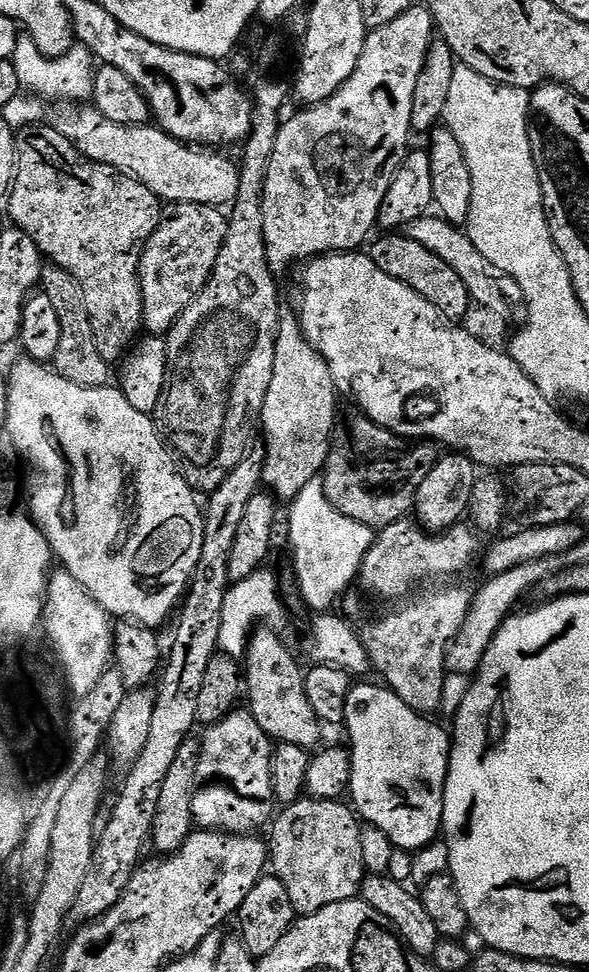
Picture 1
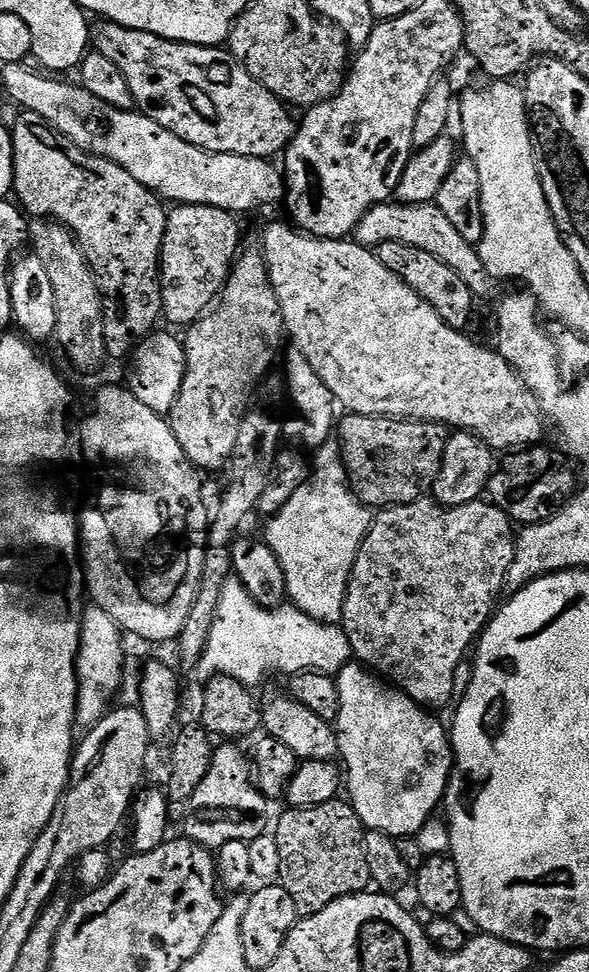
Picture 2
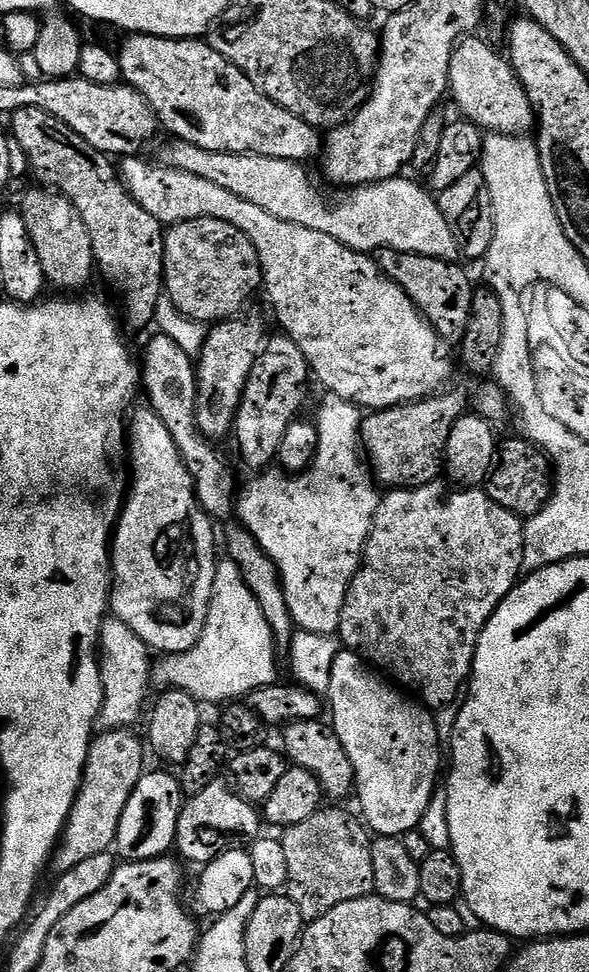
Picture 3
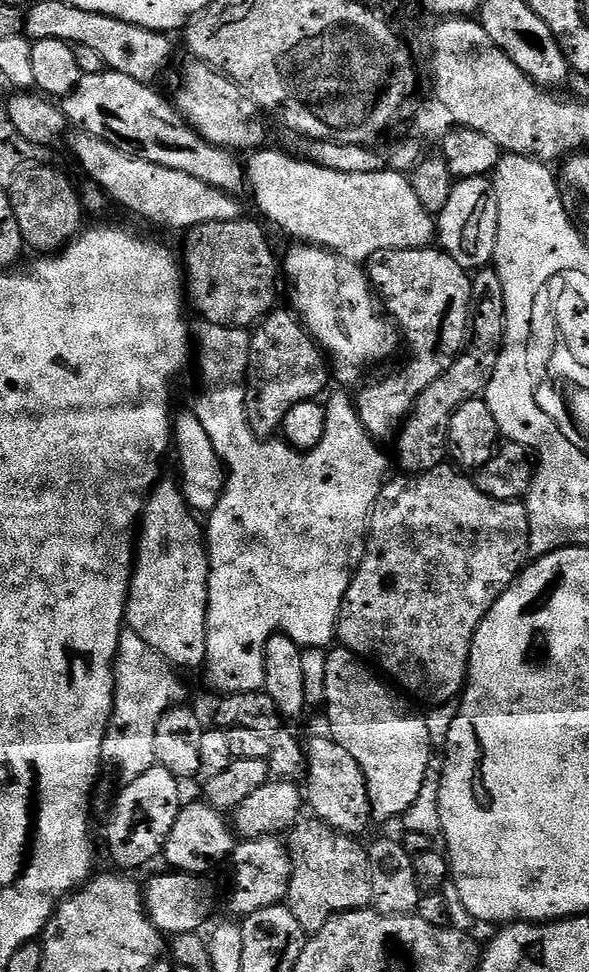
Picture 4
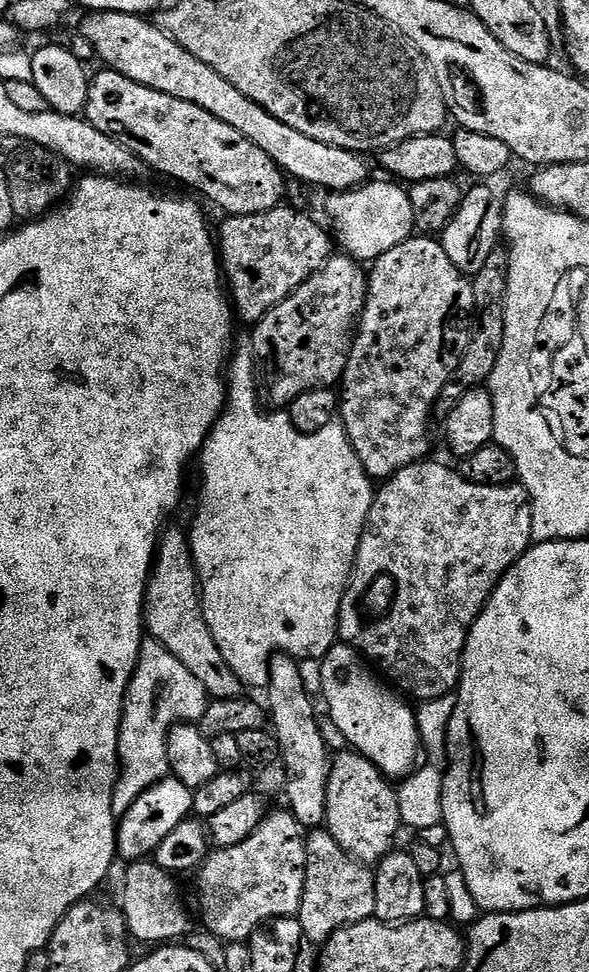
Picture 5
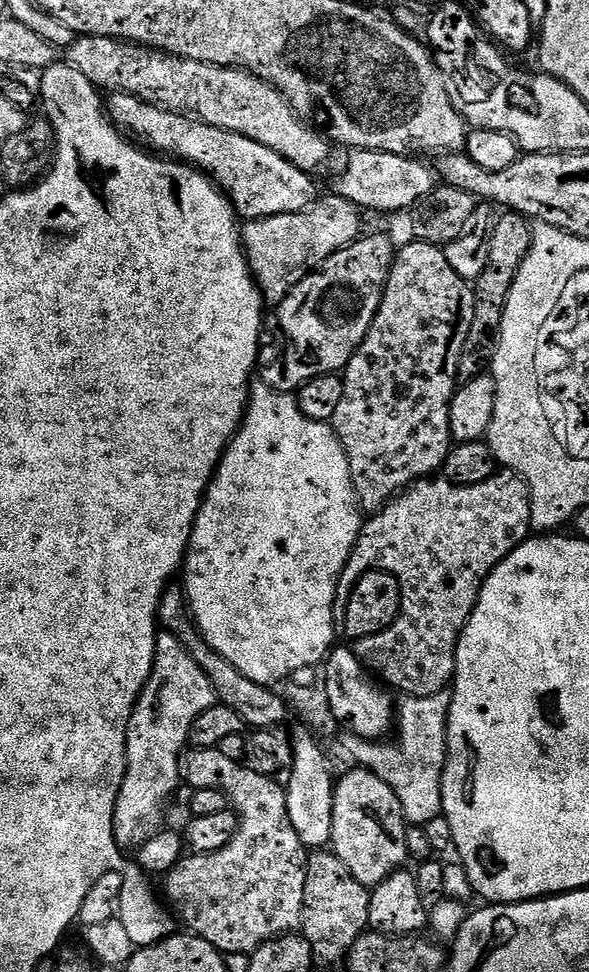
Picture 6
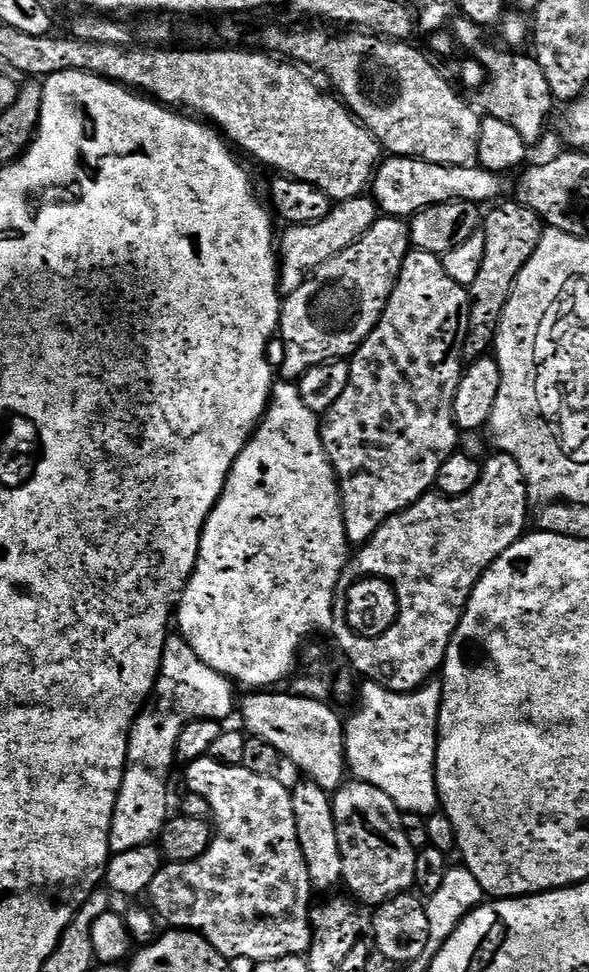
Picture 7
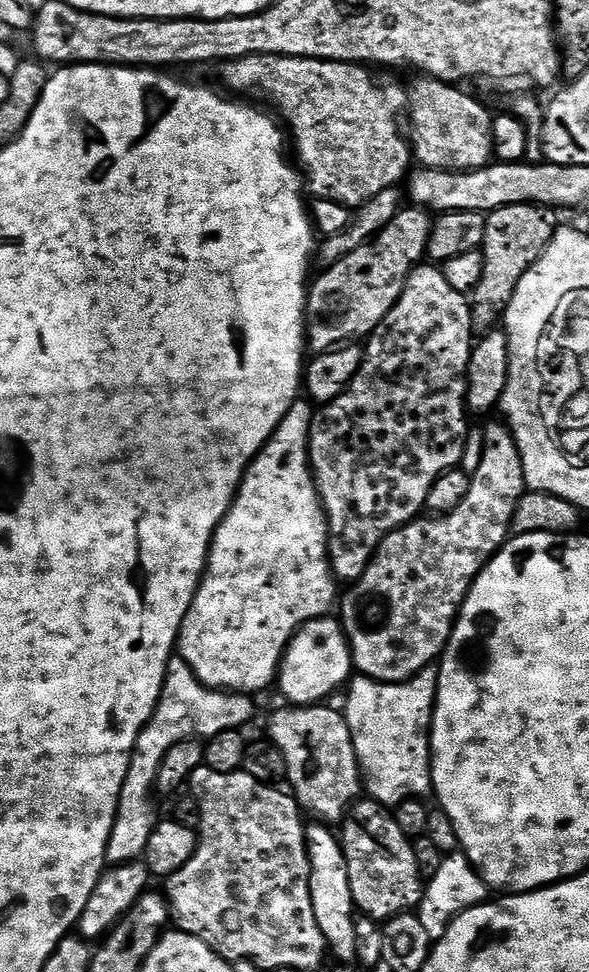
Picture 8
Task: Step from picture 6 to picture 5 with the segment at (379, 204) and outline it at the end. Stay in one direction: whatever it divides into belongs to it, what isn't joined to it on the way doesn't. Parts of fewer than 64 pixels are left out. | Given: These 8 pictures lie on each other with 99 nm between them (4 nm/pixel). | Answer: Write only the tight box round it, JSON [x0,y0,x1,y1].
[83,12,369,193]

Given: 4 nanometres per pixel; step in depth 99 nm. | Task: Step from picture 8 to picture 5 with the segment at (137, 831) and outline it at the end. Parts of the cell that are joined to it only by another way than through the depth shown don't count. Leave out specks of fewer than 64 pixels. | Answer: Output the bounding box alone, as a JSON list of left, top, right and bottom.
[112,638,210,818]

